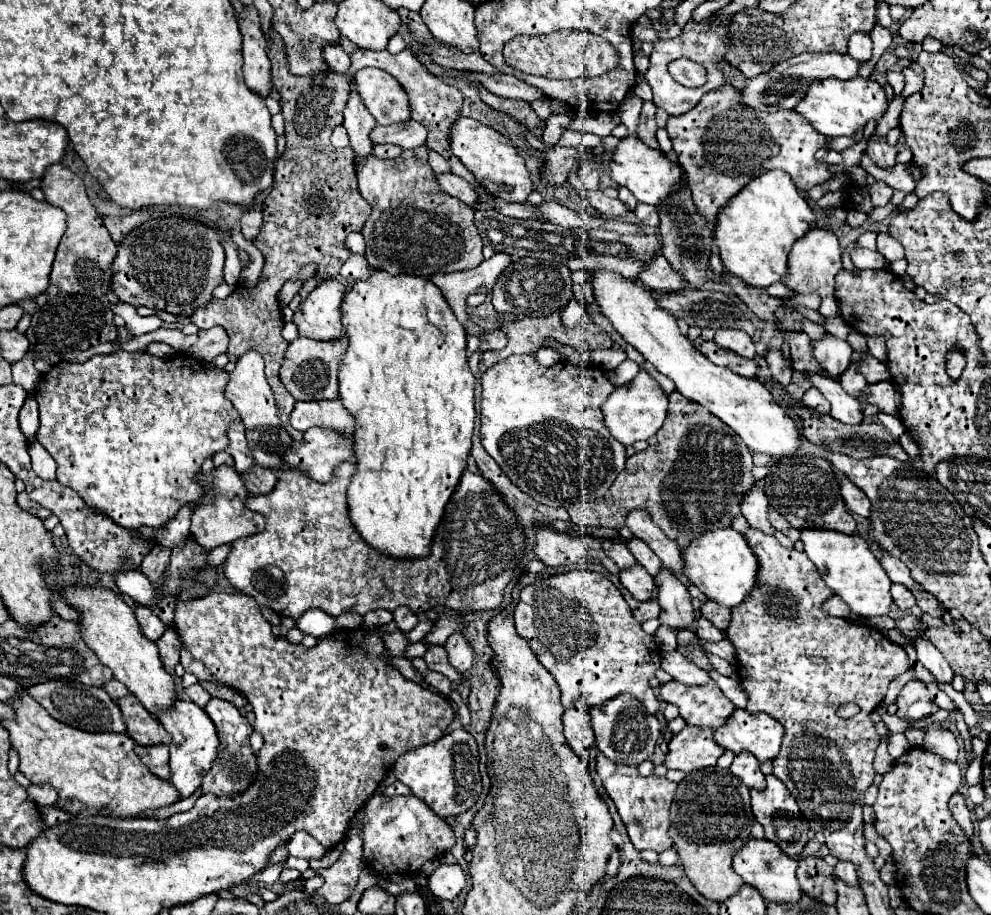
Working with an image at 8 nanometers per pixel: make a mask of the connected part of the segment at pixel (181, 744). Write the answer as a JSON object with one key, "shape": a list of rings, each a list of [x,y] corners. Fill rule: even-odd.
{"shape":[[[178,699],[174,703],[174,707],[168,709],[166,713],[160,713],[158,721],[172,735],[172,743],[170,743],[170,773],[172,773],[172,777],[170,777],[170,783],[180,791],[182,799],[190,797],[202,785],[204,773],[208,773],[208,769],[216,761],[216,753],[220,747],[216,725],[212,725],[212,719],[208,717],[208,713],[204,709],[200,709],[192,701],[182,701],[182,699]]]}

